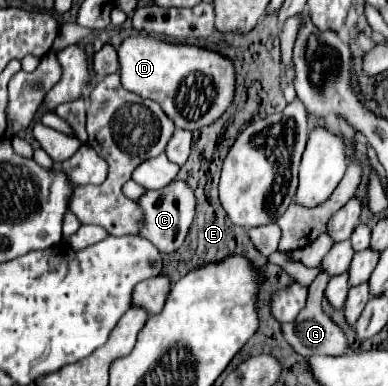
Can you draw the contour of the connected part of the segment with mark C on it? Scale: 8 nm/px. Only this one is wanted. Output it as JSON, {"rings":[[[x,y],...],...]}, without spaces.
{"rings":[[[174,179],[162,189],[146,189],[142,197],[136,201],[144,213],[144,221],[140,225],[140,237],[148,239],[160,253],[174,253],[184,243],[190,225],[196,215],[196,195],[194,187],[188,181]]]}

